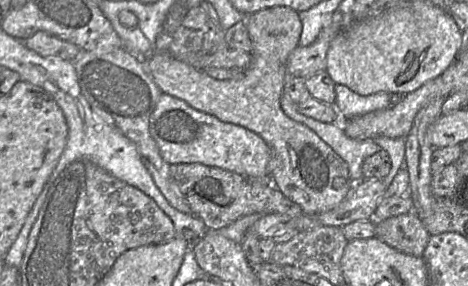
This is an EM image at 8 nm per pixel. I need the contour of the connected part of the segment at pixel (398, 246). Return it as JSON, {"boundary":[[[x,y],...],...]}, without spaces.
{"boundary":[[[415,212],[376,223],[376,237],[396,250],[416,257],[423,257],[430,236]]]}

